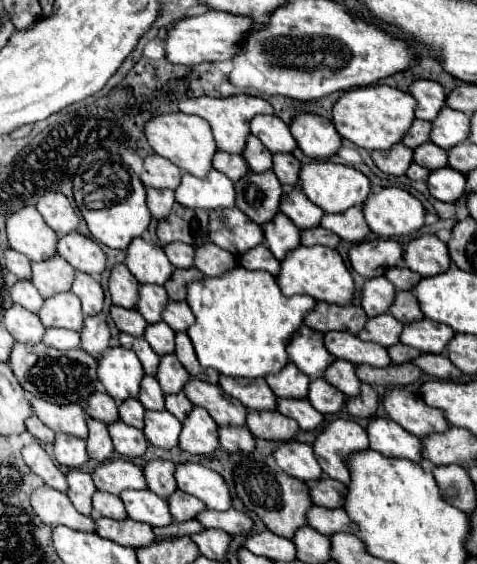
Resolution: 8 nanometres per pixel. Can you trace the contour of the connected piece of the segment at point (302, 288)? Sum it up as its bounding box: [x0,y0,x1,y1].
[276,246,354,304]

